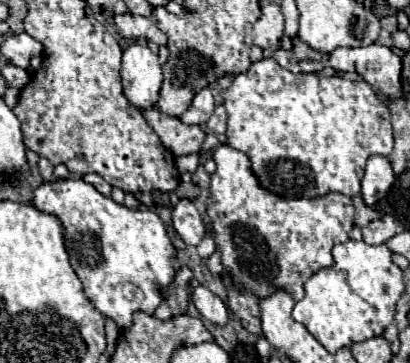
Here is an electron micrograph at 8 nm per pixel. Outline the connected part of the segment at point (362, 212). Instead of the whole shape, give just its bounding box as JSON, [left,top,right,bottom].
[352,193,382,227]

